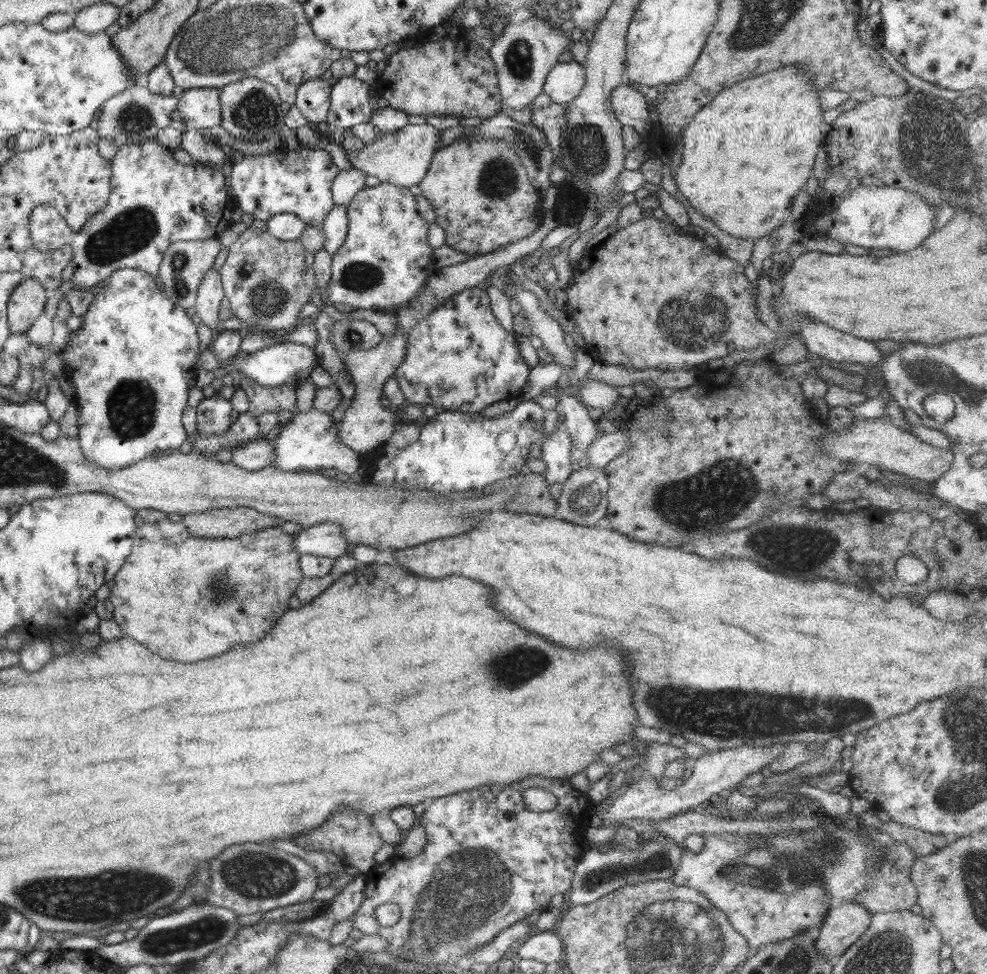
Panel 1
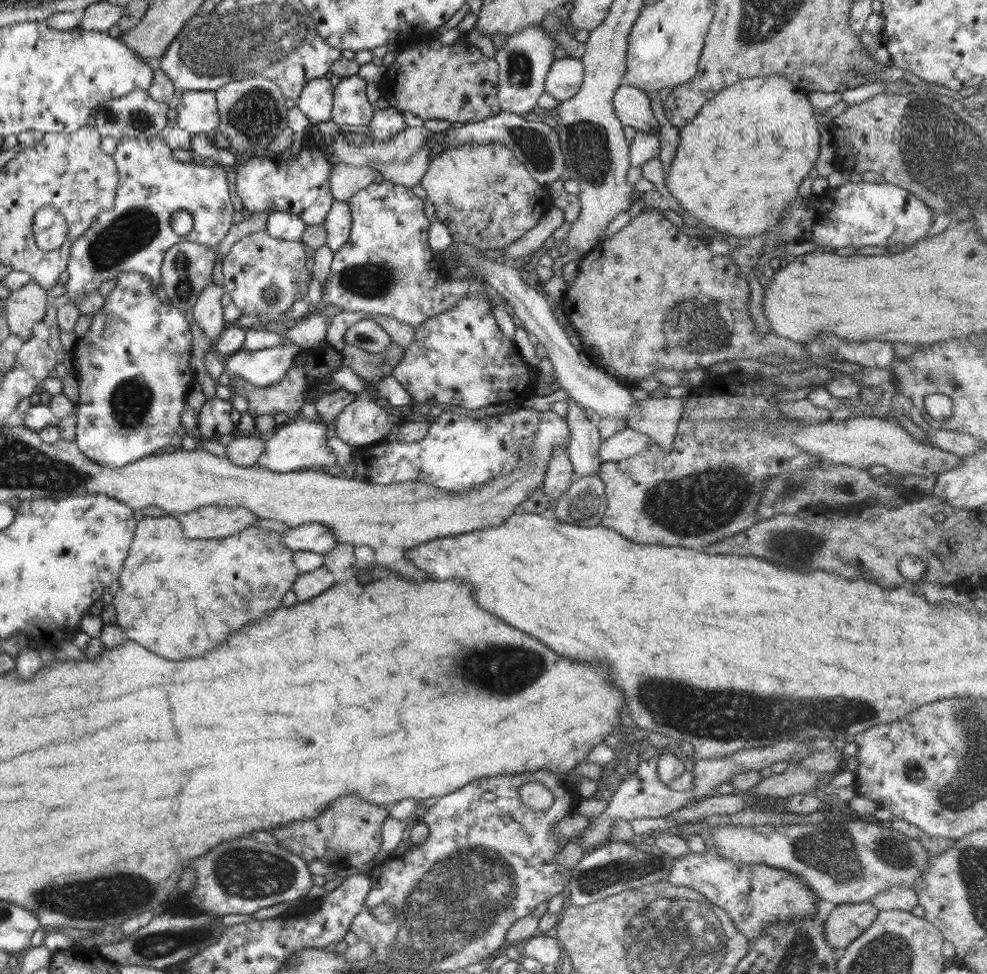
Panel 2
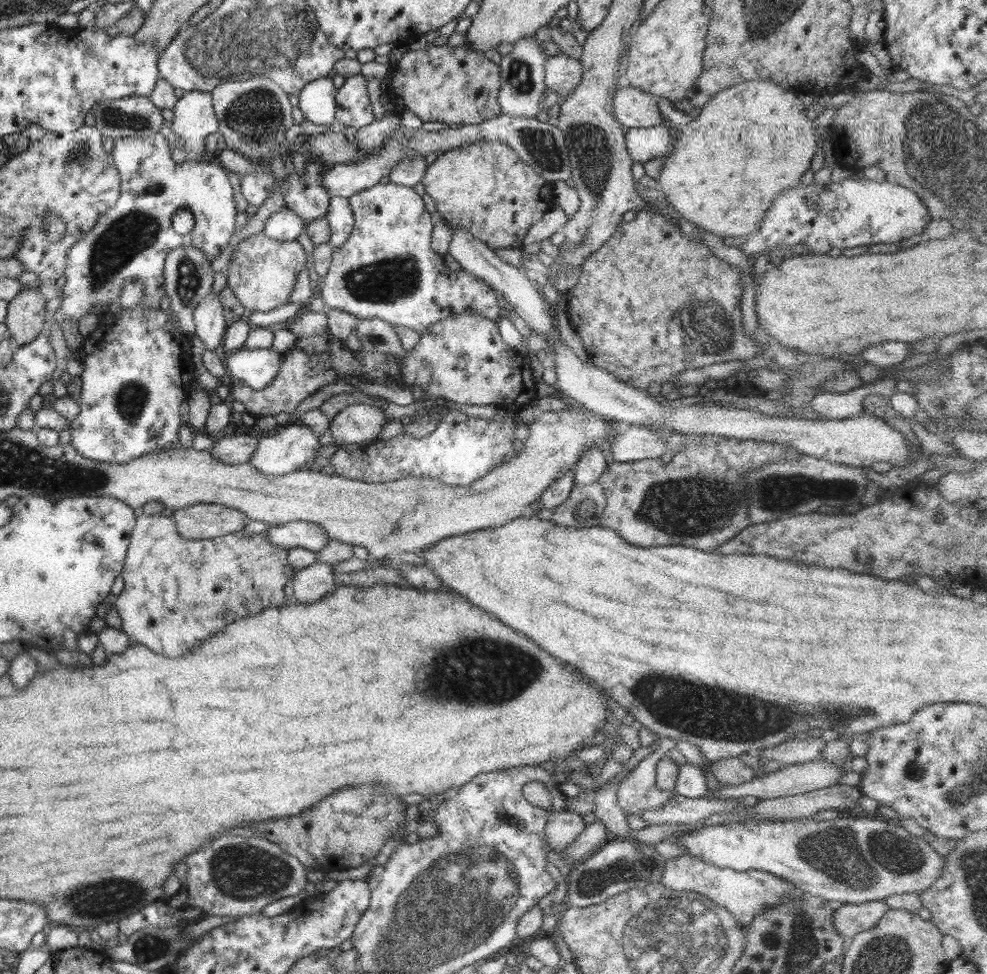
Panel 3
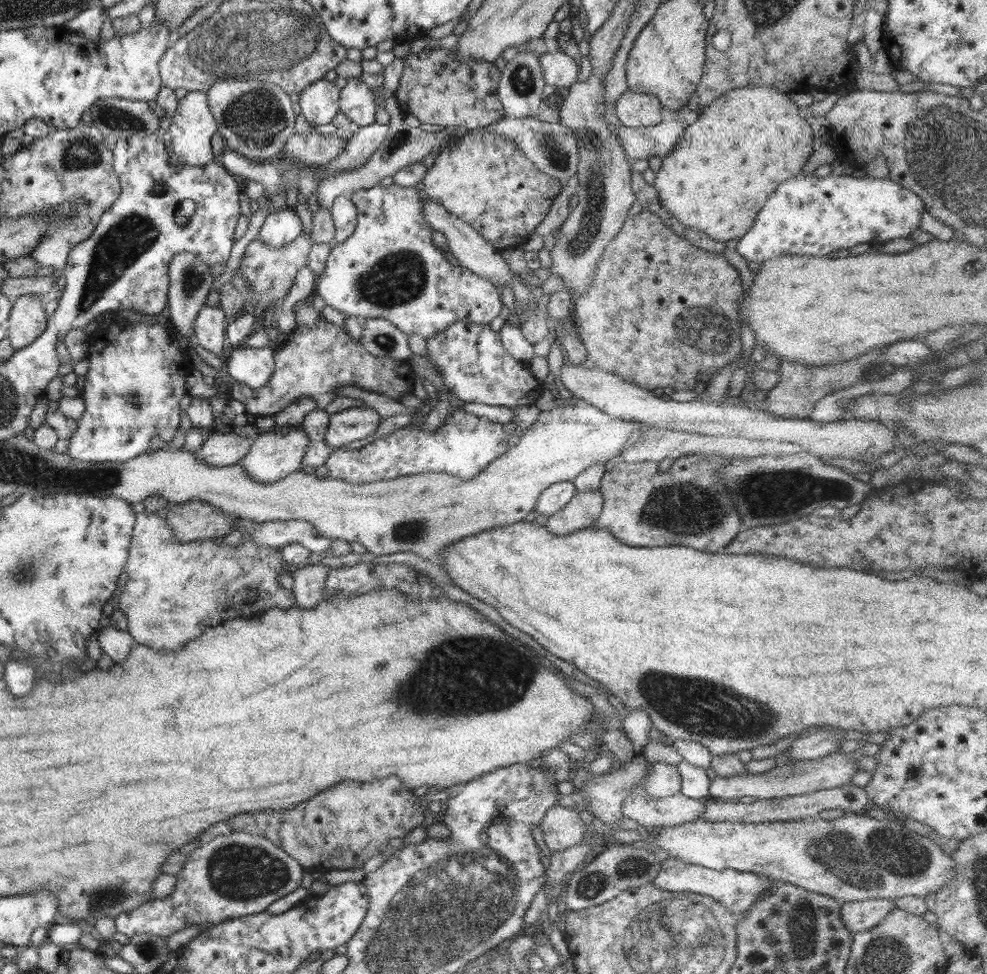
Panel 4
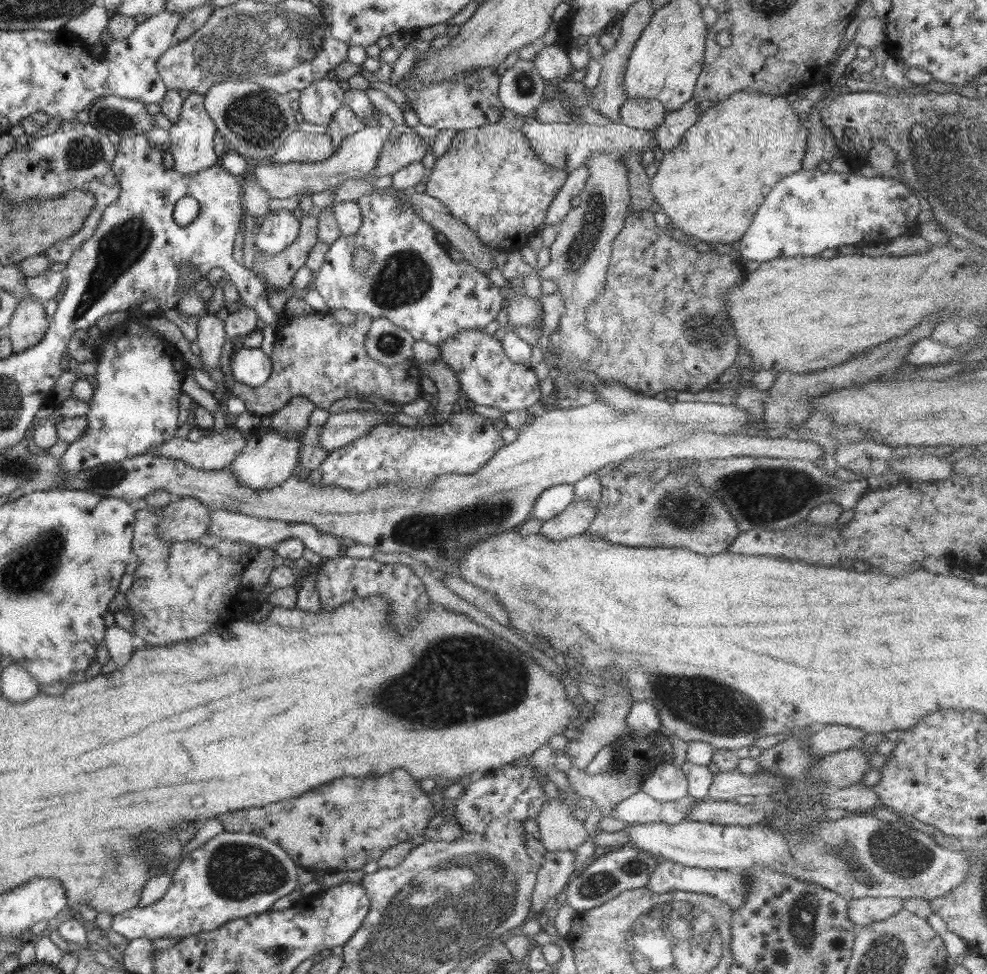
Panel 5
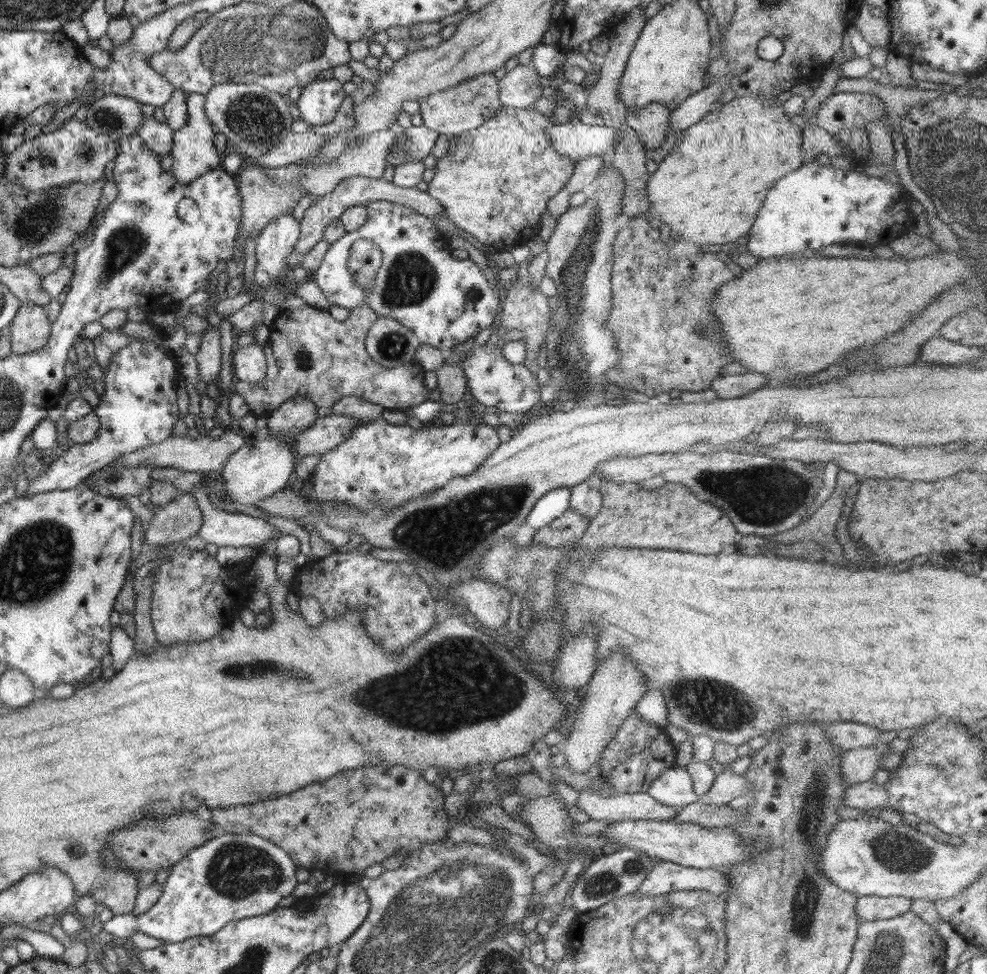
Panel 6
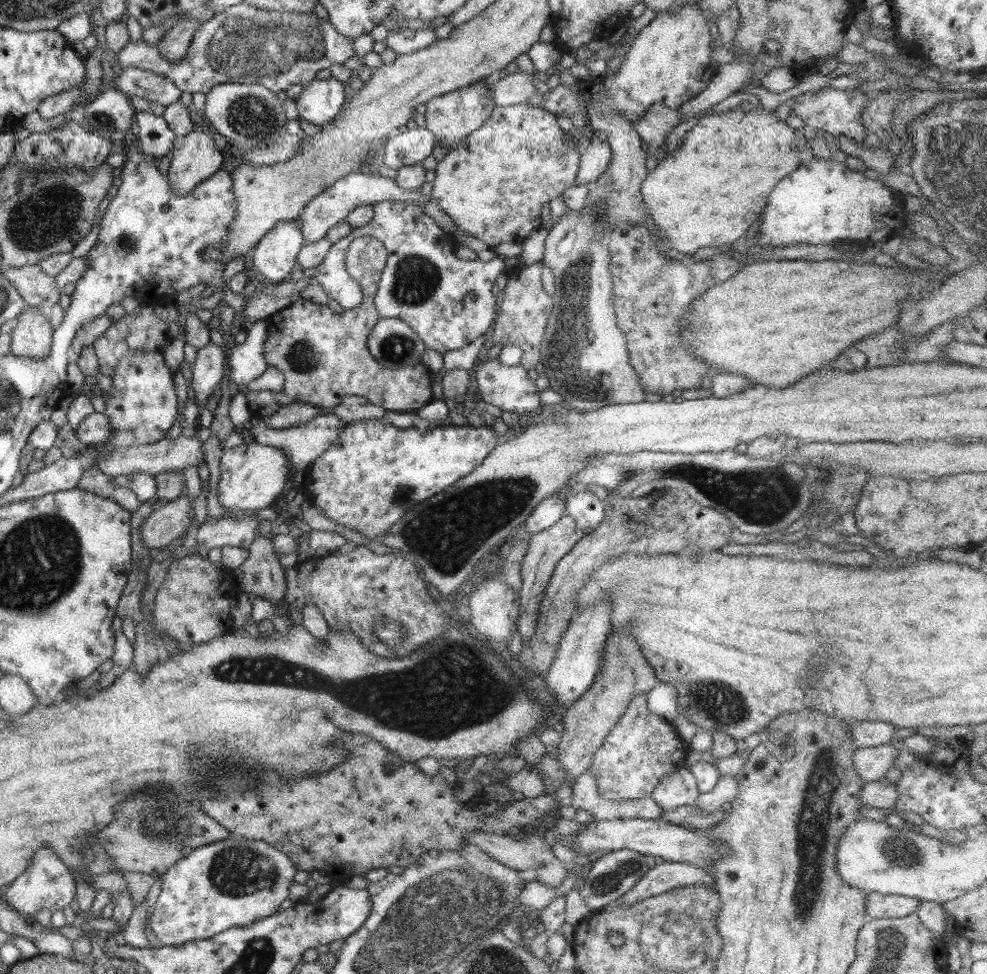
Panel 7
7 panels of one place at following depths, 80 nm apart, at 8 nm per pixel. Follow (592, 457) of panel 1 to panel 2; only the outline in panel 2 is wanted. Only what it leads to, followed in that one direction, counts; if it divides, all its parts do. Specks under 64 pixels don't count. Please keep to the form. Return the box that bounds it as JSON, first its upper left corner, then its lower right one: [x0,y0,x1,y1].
[600,426,656,463]

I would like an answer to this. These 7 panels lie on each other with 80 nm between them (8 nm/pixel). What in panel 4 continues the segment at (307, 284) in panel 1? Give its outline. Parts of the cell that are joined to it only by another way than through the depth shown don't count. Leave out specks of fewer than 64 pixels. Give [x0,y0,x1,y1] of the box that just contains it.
[237,230,314,310]

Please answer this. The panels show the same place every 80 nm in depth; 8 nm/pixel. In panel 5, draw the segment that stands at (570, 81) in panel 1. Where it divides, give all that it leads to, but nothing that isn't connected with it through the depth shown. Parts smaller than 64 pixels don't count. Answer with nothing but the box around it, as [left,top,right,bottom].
[532,44,574,83]

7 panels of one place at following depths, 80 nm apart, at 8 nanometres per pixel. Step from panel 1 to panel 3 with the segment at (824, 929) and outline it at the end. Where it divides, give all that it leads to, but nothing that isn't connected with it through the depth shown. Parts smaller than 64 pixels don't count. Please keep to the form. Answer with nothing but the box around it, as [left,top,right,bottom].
[833,900,890,939]

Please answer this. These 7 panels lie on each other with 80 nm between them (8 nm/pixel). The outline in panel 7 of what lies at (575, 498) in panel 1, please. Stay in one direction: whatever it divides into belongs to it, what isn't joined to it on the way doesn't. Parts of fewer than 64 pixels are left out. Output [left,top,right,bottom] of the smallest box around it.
[517,515,583,643]

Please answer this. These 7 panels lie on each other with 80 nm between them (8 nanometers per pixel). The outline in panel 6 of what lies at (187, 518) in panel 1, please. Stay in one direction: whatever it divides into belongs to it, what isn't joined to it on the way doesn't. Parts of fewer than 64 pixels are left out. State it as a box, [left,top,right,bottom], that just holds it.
[144,493,203,547]

